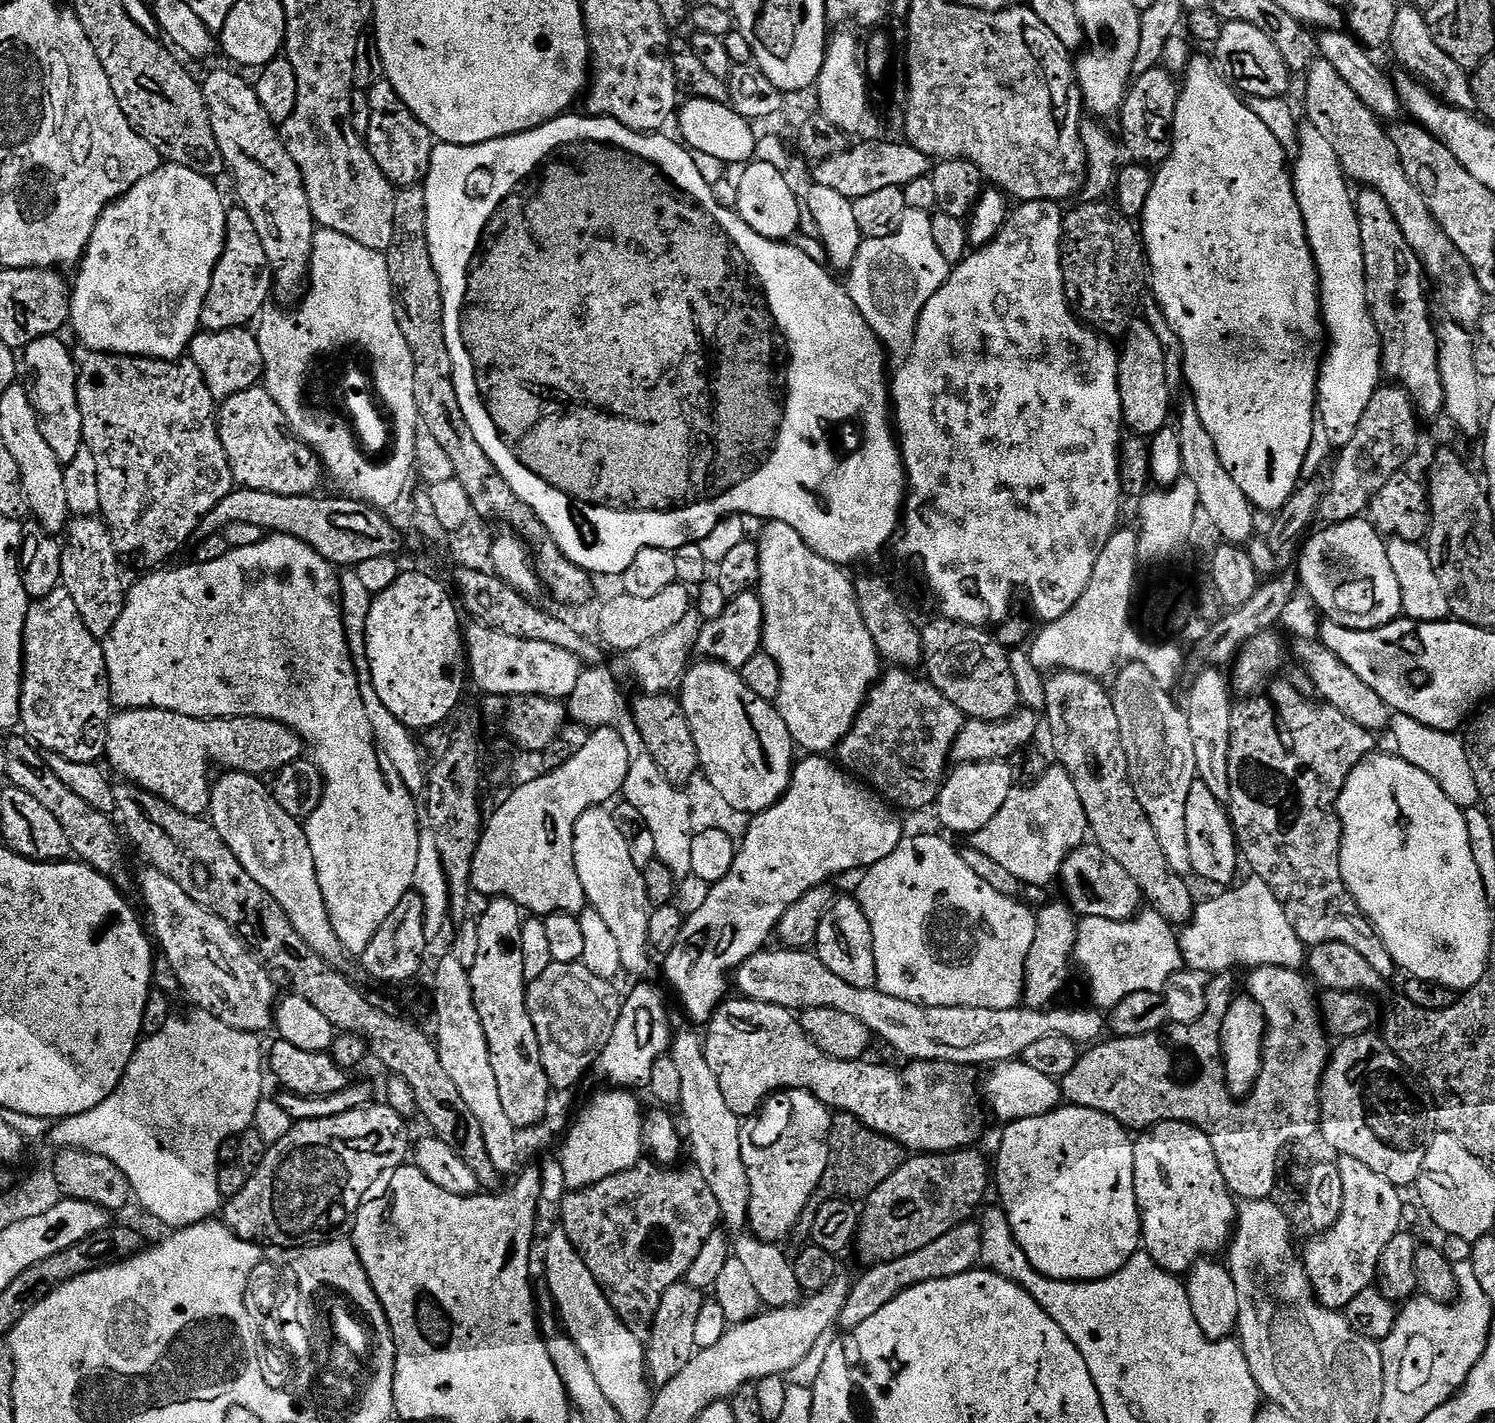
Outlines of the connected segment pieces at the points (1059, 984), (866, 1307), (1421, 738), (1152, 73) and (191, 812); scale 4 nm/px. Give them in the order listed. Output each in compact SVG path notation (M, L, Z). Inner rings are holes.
M1063 903L1060 904L1048 904L1041 912L1035 913L1036 933L1025 960L1022 995L1027 1007L1032 1010L1044 1010L1051 1005L1048 1003L1064 988L1068 978L1068 963L1071 965L1074 960L1078 924L1073 913Z
M969 1222L959 1224L950 1234L942 1234L938 1242L930 1242L930 1246L922 1246L914 1254L906 1254L906 1258L898 1258L894 1262L876 1264L864 1270L848 1289L846 1306L840 1311L839 1327L851 1330L862 1326L866 1318L878 1314L886 1302L898 1298L906 1290L931 1280L949 1280L963 1272L971 1272L980 1260L980 1224Z
M1396 718L1391 721L1390 732L1396 743L1395 755L1419 772L1425 772L1449 802L1461 810L1472 810L1477 807L1479 794L1470 764L1466 758L1463 739L1451 732L1438 732L1427 728L1416 720Z
M1159 66L1133 79L1118 116L1120 120L1120 150L1127 163L1158 166L1168 160L1171 152L1170 119L1175 116L1180 88L1173 73Z
M137 708L117 711L107 721L107 728L108 737L104 740L104 748L108 751L109 762L122 775L129 776L136 783L133 785L137 789L148 794L158 794L165 805L189 818L203 817L207 811L210 795L208 759L211 756L214 763L224 767L225 773L251 774L255 777L254 775L260 776L263 772L275 774L287 764L296 764L299 761L300 748L302 749L301 741L289 729L270 720L251 717L194 720L189 716L177 716L175 712L163 712L157 708Z

